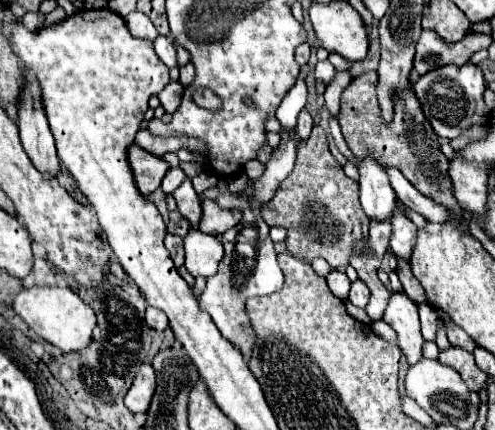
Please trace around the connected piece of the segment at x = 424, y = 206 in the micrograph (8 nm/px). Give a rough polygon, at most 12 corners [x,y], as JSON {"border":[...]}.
{"border":[[397,168],[387,176],[407,208],[433,222],[449,222],[451,214],[411,186]]}

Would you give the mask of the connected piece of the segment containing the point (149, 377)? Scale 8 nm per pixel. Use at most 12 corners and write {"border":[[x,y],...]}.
{"border":[[143,364],[125,396],[133,414],[149,408],[155,372]]}

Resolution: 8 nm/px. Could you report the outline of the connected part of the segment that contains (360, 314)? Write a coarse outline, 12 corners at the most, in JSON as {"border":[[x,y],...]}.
{"border":[[349,300],[345,302],[347,312],[359,322],[371,324],[364,309],[357,308]]}

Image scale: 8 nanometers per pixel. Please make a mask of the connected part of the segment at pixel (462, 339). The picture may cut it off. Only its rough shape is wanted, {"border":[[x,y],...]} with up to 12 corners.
{"border":[[455,324],[445,326],[447,338],[453,346],[467,348],[477,348],[473,338],[465,336]]}

